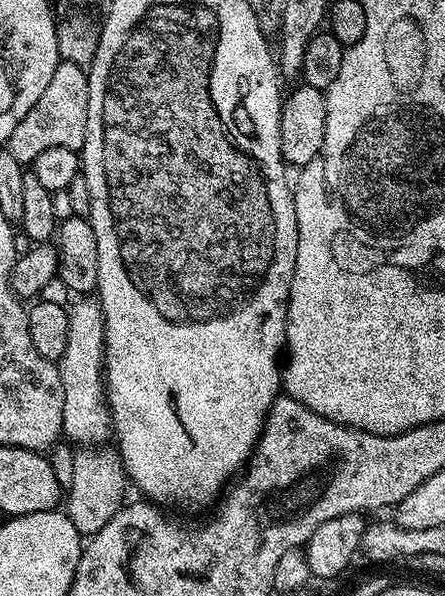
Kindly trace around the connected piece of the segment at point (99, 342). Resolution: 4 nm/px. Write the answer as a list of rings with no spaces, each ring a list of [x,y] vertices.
[[[78,300],[69,307],[69,312],[68,348],[64,348],[64,356],[56,364],[64,384],[62,432],[74,444],[111,441],[112,423],[104,385],[106,321],[102,318],[102,308],[97,301]]]

